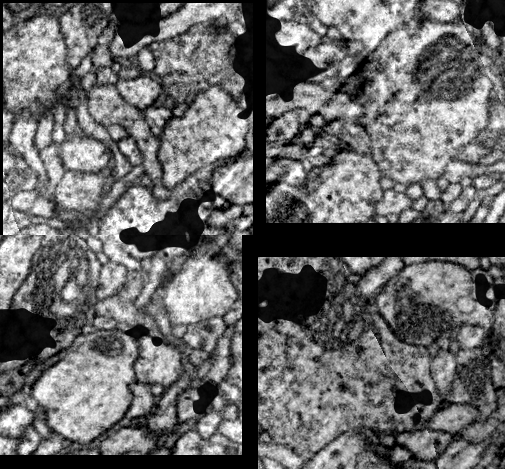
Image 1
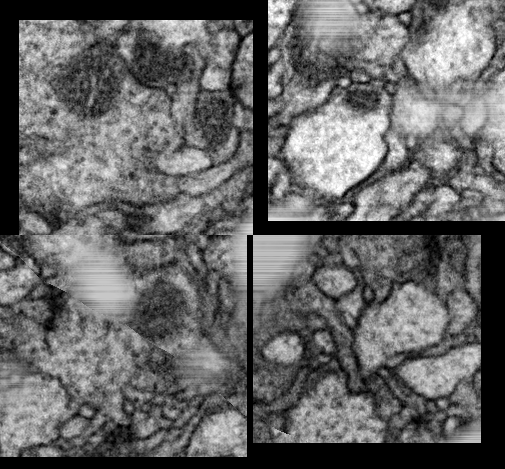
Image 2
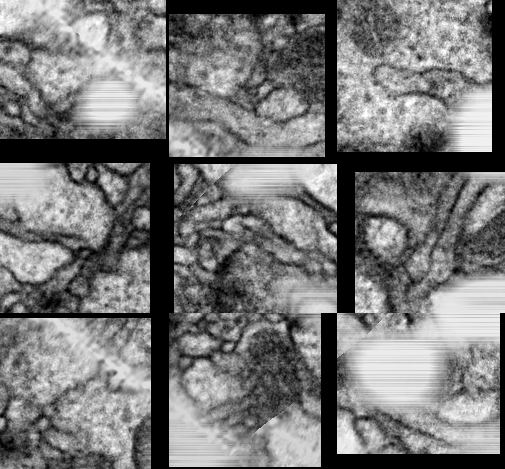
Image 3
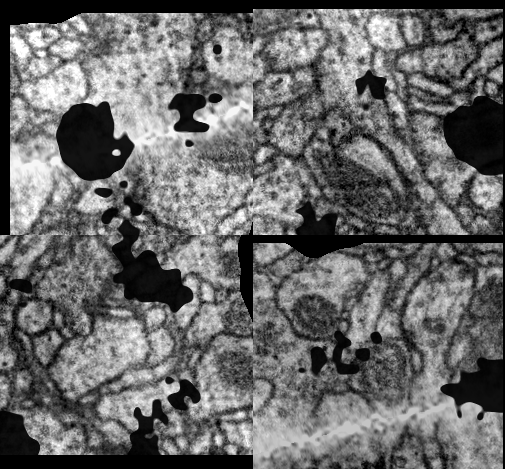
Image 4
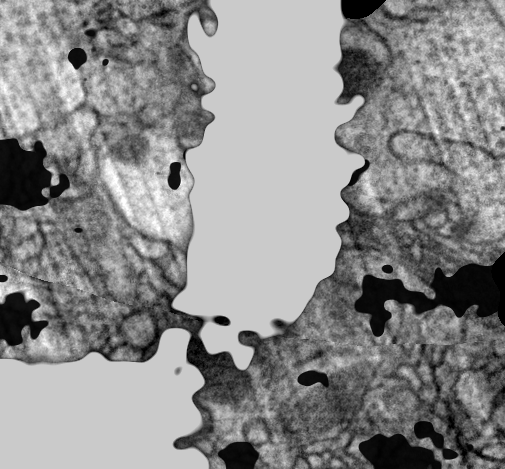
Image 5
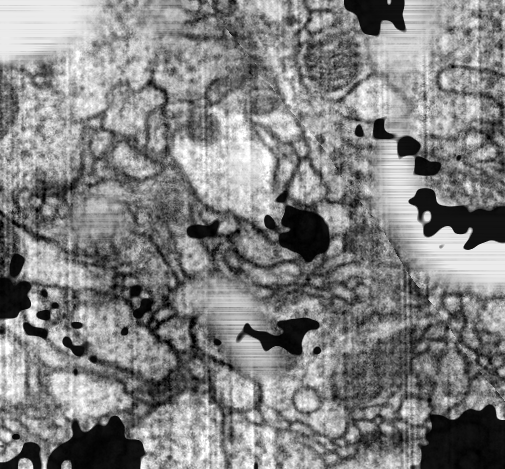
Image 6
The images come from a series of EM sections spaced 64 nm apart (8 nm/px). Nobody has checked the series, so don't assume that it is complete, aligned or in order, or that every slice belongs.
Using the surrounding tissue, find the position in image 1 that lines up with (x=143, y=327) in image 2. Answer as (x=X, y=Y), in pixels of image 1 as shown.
(x=430, y=84)

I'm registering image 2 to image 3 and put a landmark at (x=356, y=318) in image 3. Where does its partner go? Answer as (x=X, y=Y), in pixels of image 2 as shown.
(x=246, y=37)

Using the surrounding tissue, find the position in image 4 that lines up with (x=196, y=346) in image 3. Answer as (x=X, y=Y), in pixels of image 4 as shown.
(x=75, y=48)

